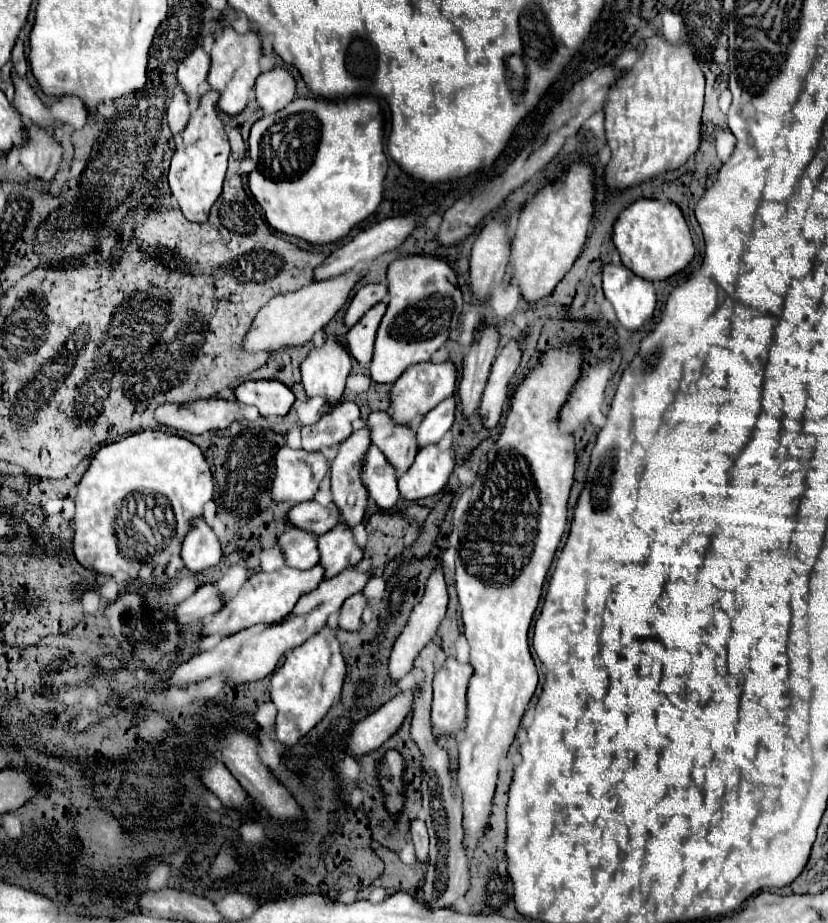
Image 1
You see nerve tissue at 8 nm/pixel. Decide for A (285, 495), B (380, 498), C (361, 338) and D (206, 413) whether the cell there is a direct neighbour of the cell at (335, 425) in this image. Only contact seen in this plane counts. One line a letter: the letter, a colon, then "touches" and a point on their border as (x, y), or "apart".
A: touches (310, 450)
B: apart
C: apart
D: apart

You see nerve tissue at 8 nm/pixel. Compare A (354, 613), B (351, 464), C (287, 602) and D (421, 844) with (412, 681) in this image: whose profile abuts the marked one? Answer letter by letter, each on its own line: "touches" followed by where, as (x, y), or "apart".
A: apart
B: apart
C: apart
D: touches (424, 821)

